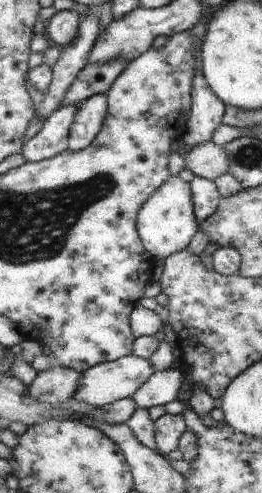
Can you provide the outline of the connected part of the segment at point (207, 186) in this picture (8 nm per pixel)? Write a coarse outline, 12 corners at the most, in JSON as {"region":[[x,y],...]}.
{"region":[[194,176],[196,220],[216,214],[223,196],[213,180]]}

